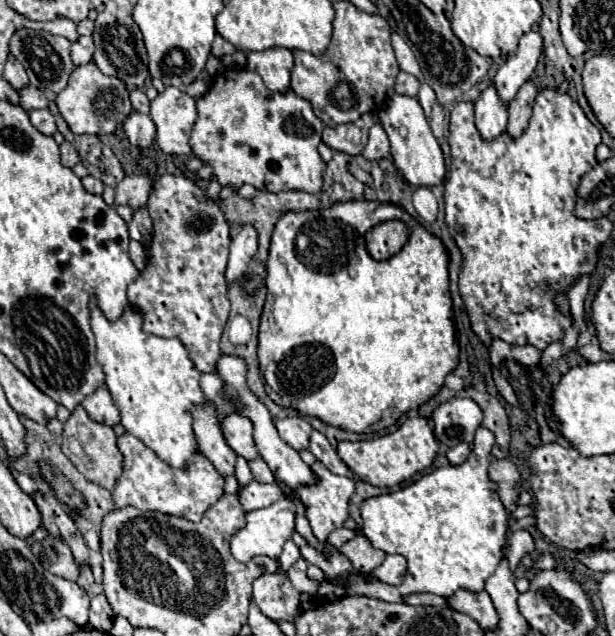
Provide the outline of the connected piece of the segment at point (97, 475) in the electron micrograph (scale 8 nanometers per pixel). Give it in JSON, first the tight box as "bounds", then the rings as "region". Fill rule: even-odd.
{"bounds":[61,404,121,490],"region":[[[79,404],[69,420],[63,424],[63,444],[61,444],[61,450],[63,454],[75,464],[75,468],[91,482],[97,482],[97,484],[103,484],[107,490],[113,488],[115,480],[119,478],[119,468],[121,468],[121,456],[119,456],[119,450],[117,450],[117,444],[115,444],[115,432],[111,426],[107,424],[101,424],[101,422],[95,422],[89,418],[89,414],[85,412],[85,408]],[[81,454],[87,454],[93,462],[95,462],[95,468],[87,468],[81,460]]]}

